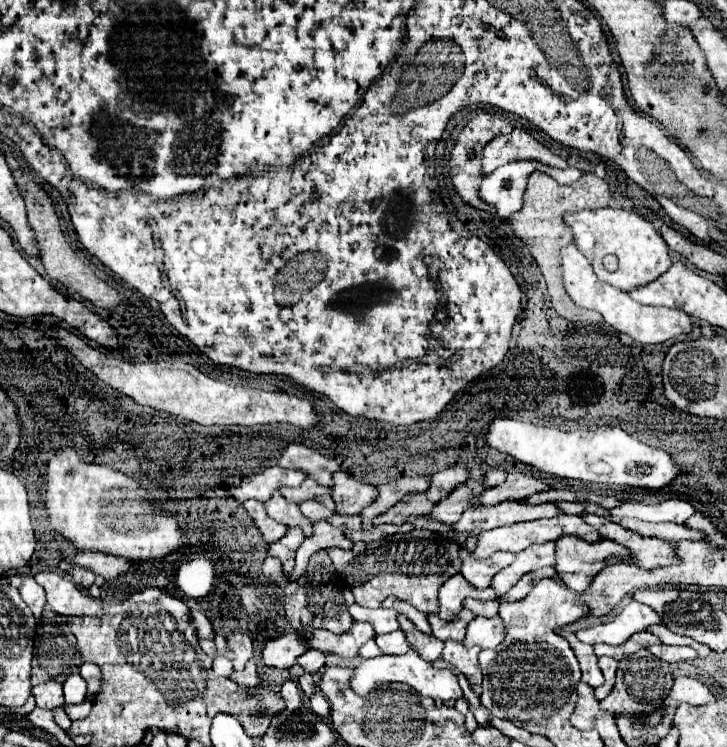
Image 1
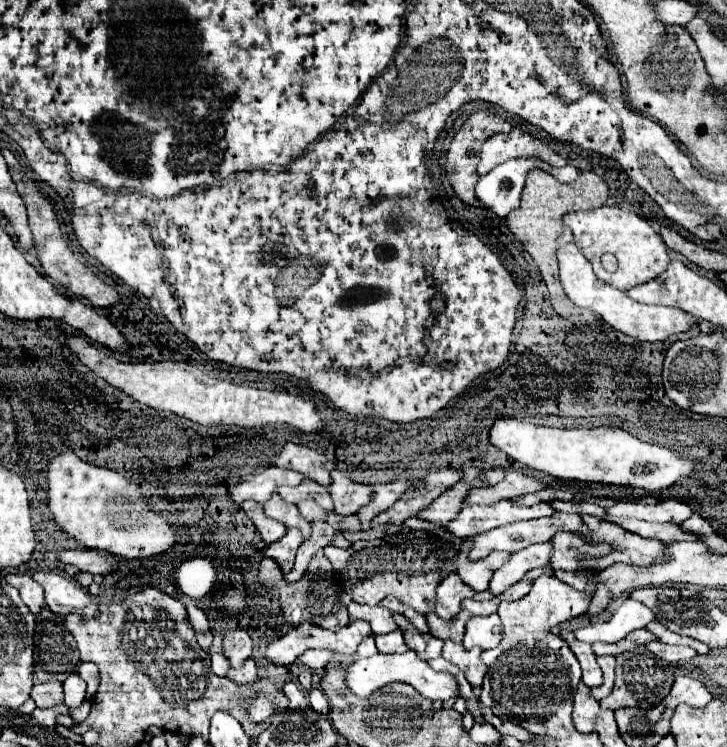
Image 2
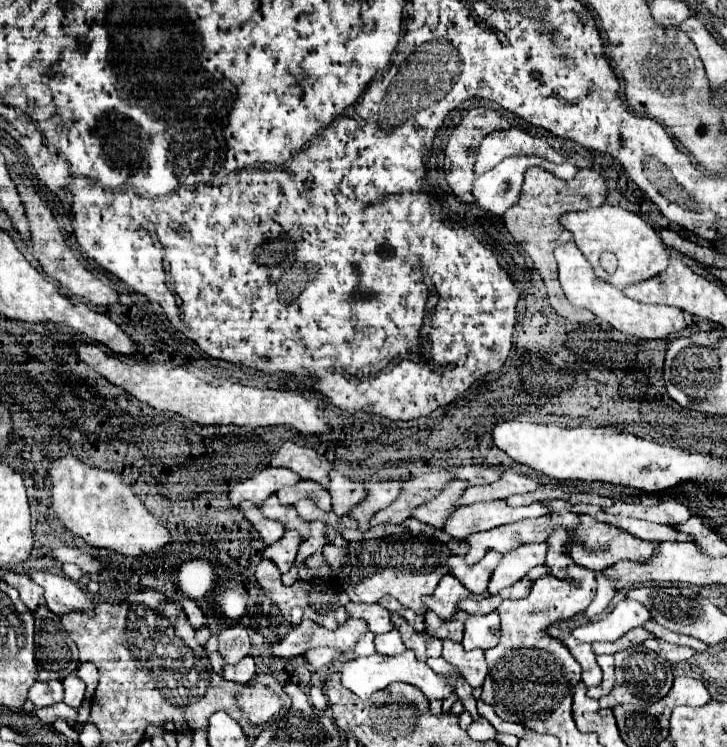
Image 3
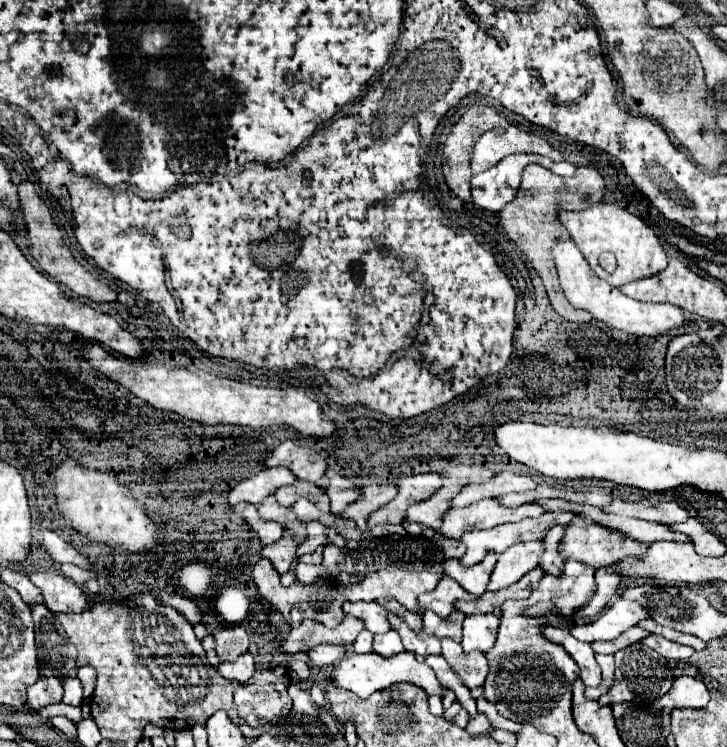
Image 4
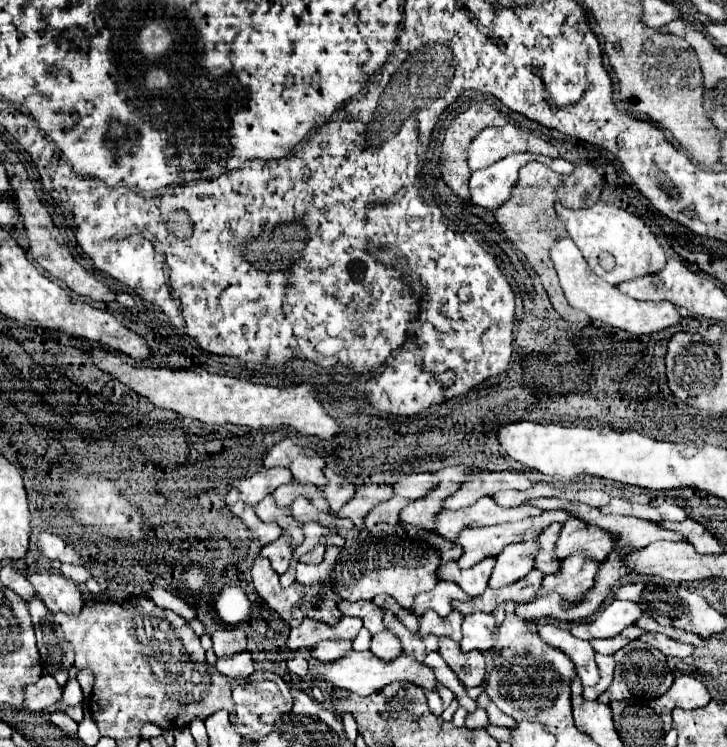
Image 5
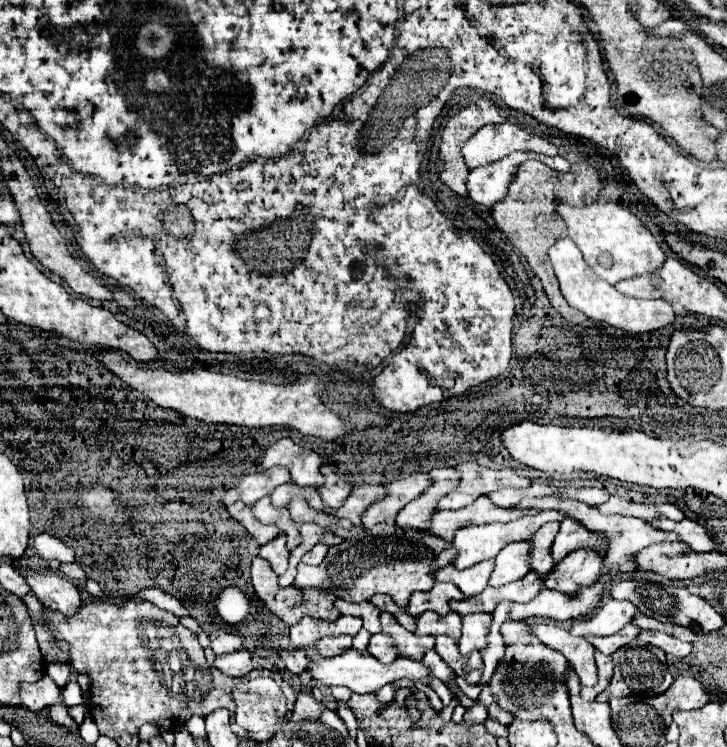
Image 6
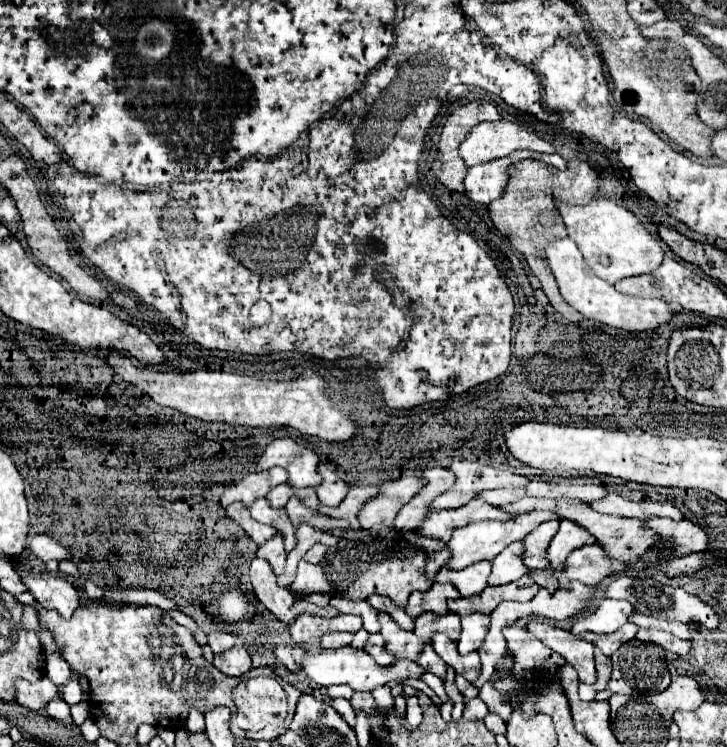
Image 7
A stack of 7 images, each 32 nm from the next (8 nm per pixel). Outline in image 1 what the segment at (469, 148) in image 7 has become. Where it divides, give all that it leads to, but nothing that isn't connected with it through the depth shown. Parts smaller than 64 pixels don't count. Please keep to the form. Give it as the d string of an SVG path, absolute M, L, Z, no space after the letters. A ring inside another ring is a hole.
M514 130L512 134L498 136L484 146L482 172L492 174L496 168L512 162L512 160L538 160L546 166L566 168L566 160L556 156L552 150L542 146L536 138L532 138L524 130Z

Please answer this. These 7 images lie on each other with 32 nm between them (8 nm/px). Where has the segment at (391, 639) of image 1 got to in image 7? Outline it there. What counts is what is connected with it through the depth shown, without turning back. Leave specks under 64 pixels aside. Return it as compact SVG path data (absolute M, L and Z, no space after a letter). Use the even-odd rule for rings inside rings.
M370 634L370 640L364 650L382 666L388 666L394 662L394 656L386 650L386 640L380 634Z

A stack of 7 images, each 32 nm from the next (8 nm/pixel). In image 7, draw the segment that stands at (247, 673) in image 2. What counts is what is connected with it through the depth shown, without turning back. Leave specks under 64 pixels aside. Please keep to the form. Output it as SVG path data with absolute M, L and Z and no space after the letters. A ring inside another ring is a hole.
M236 646L224 654L216 654L214 666L226 676L242 676L252 668L252 660L244 646Z

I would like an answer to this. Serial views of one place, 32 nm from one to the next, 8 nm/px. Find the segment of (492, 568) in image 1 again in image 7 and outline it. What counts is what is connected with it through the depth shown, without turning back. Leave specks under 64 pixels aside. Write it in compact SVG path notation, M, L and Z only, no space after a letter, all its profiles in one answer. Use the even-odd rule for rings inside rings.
M476 562L464 570L442 568L434 580L454 584L462 596L476 596L488 586L486 580L490 576L490 570L492 570L492 562Z

